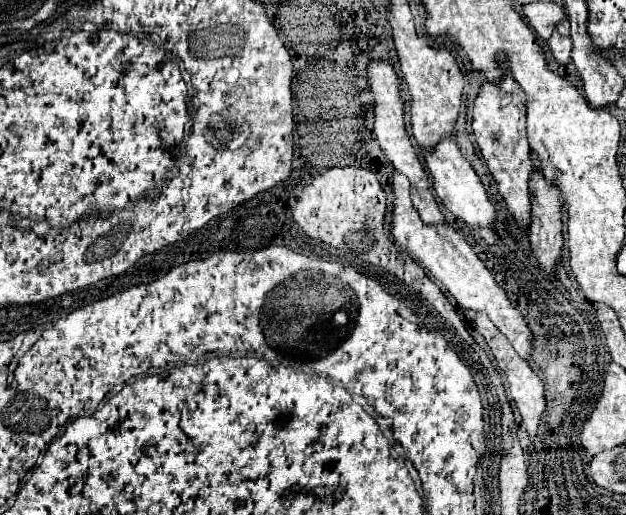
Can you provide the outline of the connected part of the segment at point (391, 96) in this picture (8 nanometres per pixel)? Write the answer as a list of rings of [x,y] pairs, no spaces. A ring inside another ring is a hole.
[[[369,61],[367,63],[367,83],[369,83],[369,89],[373,93],[373,111],[375,111],[375,127],[373,127],[373,133],[379,141],[379,147],[383,149],[385,157],[389,159],[389,163],[395,167],[395,171],[407,175],[407,179],[411,181],[411,201],[413,201],[413,207],[417,209],[417,213],[421,215],[423,223],[425,225],[431,225],[431,223],[445,223],[443,219],[443,213],[439,211],[439,205],[429,189],[429,177],[411,145],[411,139],[407,135],[407,129],[405,129],[405,107],[407,103],[401,99],[401,81],[397,77],[397,73],[393,71],[393,67],[389,63],[383,63],[383,61]]]

